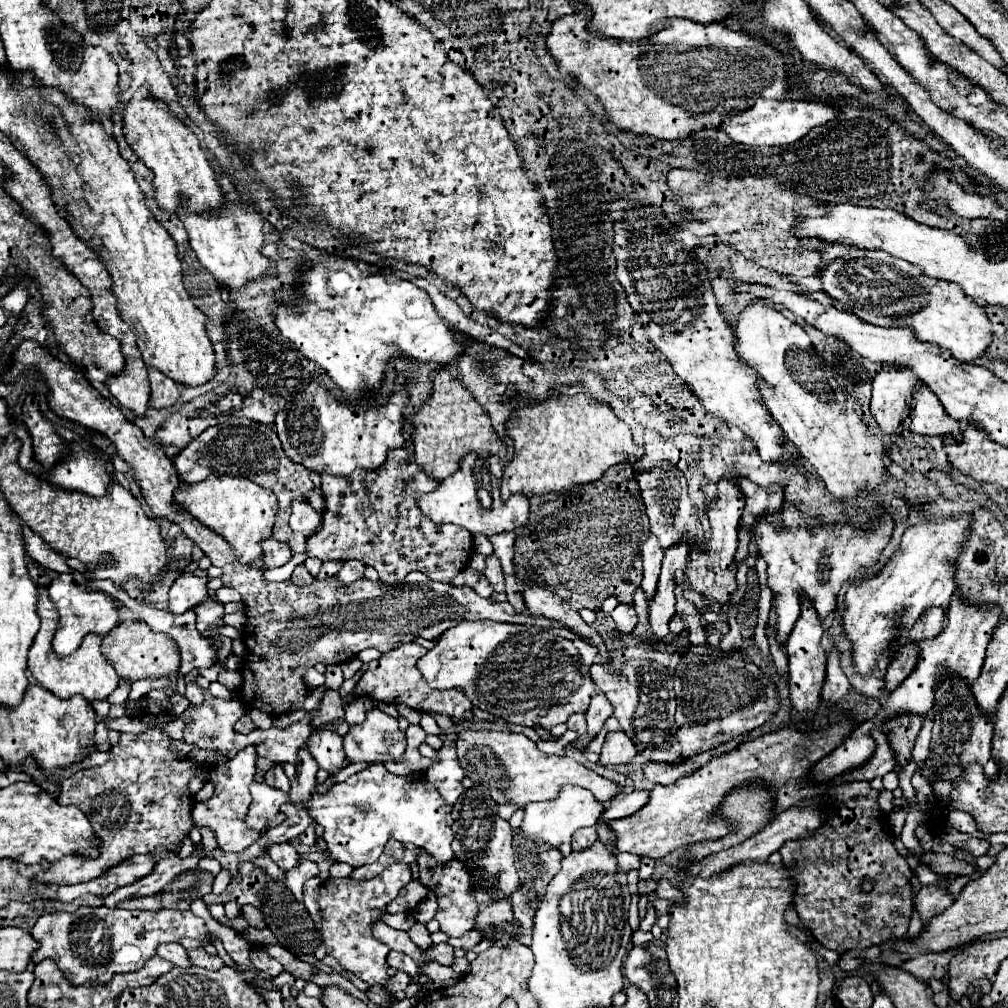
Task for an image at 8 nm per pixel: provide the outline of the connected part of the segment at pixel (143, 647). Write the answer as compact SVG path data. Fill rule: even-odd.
M144 622L118 624L118 628L114 628L110 634L104 636L102 654L114 664L118 674L130 682L134 682L138 678L172 676L172 672L178 672L178 668L180 668L180 652L178 652L176 640L172 636L158 634L150 628L146 628Z

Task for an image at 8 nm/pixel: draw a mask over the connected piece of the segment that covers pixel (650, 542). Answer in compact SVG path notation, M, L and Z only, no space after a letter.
M650 534L650 538L642 546L642 560L644 560L642 590L648 594L650 600L656 594L656 582L658 582L658 576L660 576L662 558L664 558L664 550L662 550L660 542L658 542L658 538L654 534Z

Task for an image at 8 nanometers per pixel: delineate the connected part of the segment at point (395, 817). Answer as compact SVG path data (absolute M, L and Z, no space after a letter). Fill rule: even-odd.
M372 764L346 782L330 786L324 794L314 790L308 800L308 814L324 828L322 838L326 840L330 854L338 862L346 862L354 868L376 862L390 838L416 844L418 848L428 850L436 860L450 860L454 856L450 846L454 840L450 812L452 806L426 780L424 772L396 776L390 774L384 764Z

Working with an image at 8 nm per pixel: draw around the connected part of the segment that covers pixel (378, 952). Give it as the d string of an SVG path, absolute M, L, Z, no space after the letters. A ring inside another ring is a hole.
M392 864L372 880L352 878L328 878L320 888L318 906L322 910L322 938L326 952L338 960L338 964L352 972L356 978L368 984L382 984L390 980L386 956L390 948L372 936L372 924L382 920L386 906L398 896L398 892L412 880L412 868L408 864Z

